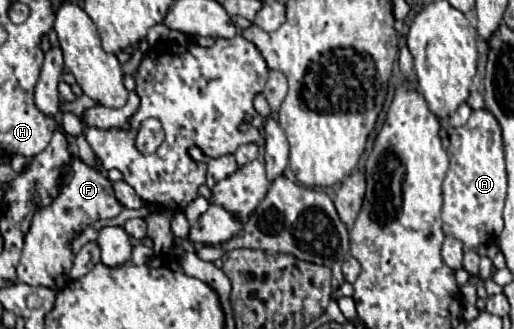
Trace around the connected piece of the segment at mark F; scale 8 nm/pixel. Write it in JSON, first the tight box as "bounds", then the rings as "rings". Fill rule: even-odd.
{"bounds":[17,156,123,286],"rings":[[[73,156],[63,166],[61,192],[57,198],[49,206],[39,208],[31,218],[31,228],[25,234],[23,254],[17,264],[17,280],[31,286],[53,286],[55,276],[71,272],[75,260],[71,242],[95,220],[115,218],[121,210],[123,204],[115,198],[113,182],[107,178],[107,172],[87,166],[79,156]]]}

